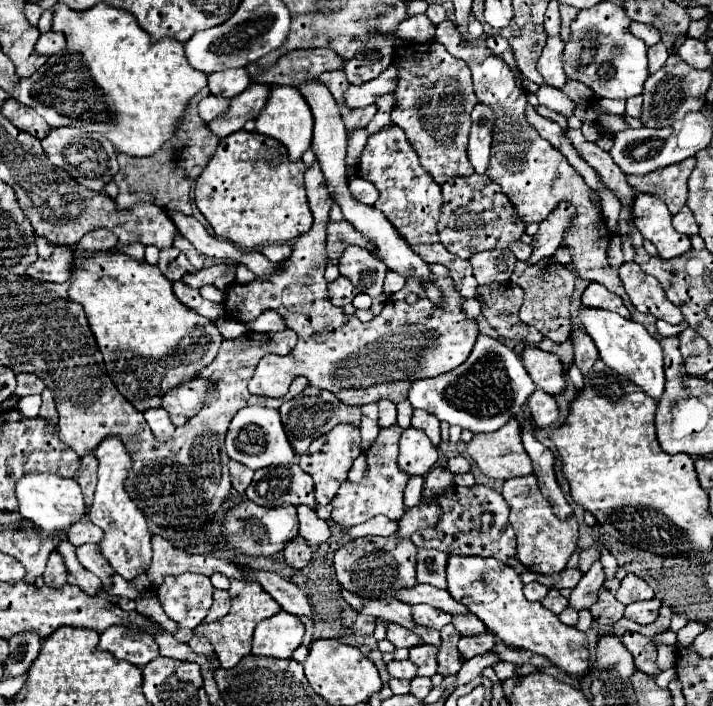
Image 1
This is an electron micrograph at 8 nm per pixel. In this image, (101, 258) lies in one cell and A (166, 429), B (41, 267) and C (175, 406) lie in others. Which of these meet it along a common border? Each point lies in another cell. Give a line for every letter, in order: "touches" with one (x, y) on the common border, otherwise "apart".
A: touches (152, 407)
B: touches (71, 265)
C: touches (175, 386)

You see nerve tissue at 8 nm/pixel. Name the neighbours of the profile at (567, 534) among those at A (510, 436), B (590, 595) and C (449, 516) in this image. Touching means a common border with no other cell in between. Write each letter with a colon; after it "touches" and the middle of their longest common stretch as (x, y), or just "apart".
A: touches (518, 476)
B: apart
C: touches (510, 523)

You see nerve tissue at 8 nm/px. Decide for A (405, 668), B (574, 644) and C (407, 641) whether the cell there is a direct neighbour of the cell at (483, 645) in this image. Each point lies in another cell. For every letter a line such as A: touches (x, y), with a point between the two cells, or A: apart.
A: apart
B: touches (493, 633)
C: apart

